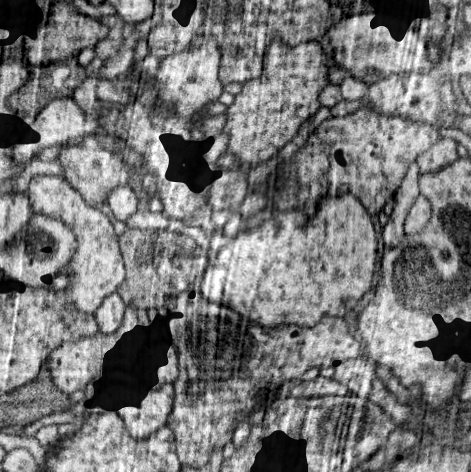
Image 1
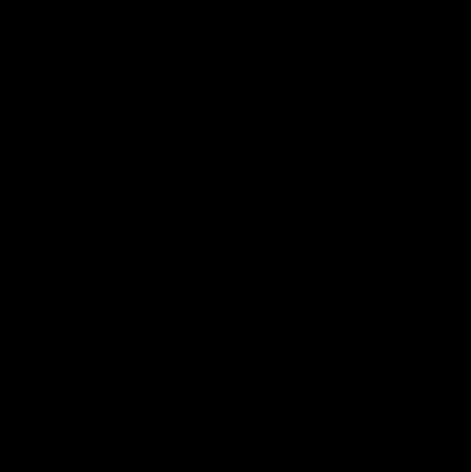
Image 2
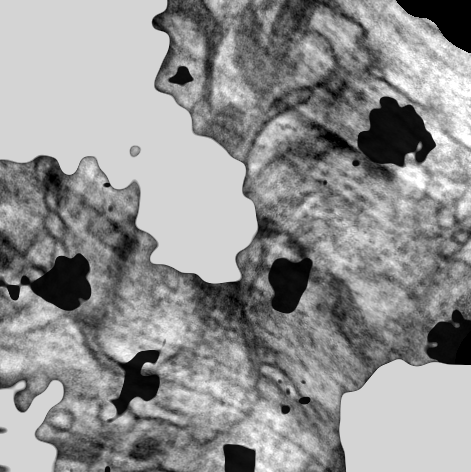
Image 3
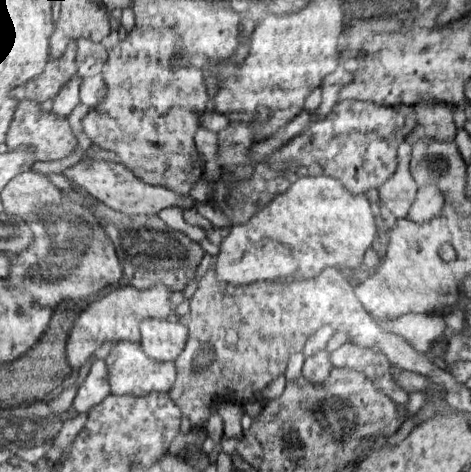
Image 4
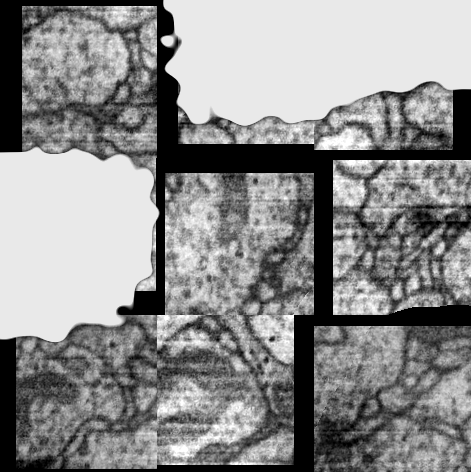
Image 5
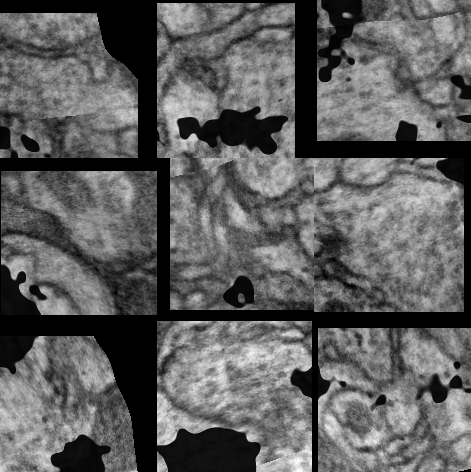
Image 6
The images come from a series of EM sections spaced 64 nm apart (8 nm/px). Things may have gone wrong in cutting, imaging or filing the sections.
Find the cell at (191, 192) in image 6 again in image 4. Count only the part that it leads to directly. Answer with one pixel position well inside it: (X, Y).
(374, 365)

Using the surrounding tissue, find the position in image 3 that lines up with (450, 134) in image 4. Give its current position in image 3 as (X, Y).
(174, 468)

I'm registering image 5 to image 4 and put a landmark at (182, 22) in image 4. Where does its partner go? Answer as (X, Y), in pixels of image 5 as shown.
(240, 196)

